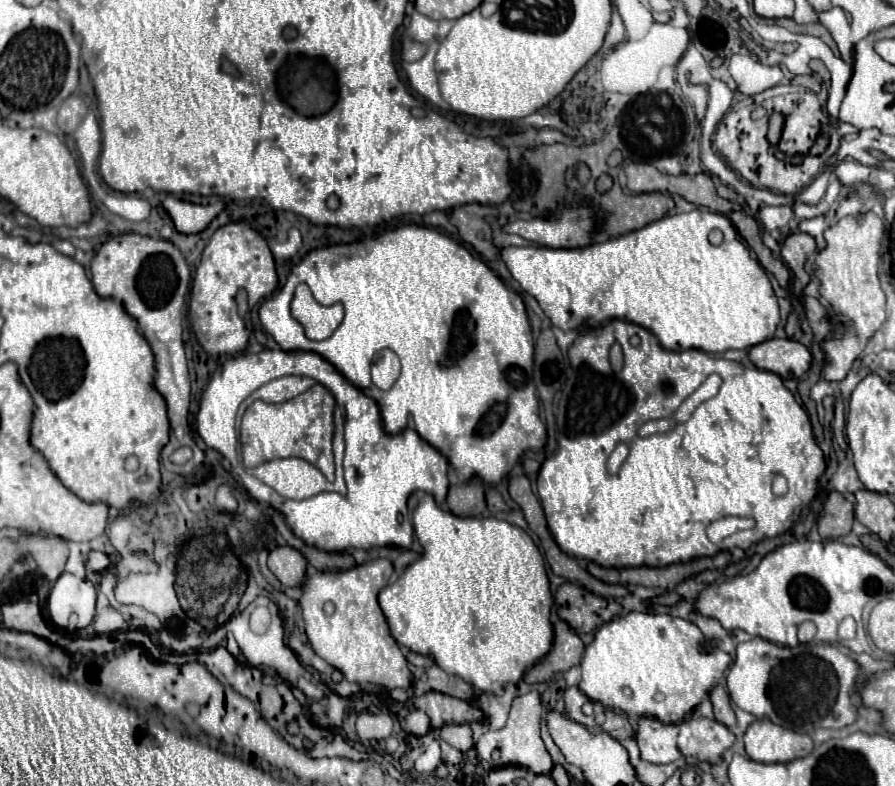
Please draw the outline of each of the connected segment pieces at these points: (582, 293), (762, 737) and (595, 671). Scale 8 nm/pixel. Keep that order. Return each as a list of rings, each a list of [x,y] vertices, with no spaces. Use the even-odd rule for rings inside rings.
[[[693,209],[691,213],[681,213],[681,215],[667,215],[655,223],[649,223],[645,225],[643,229],[637,229],[637,231],[631,231],[629,235],[625,237],[619,237],[619,239],[609,239],[609,241],[597,241],[589,247],[583,247],[583,249],[547,249],[547,247],[503,247],[499,251],[503,263],[507,265],[509,273],[513,275],[513,279],[519,281],[521,289],[529,295],[533,295],[539,303],[539,307],[543,309],[543,313],[551,319],[551,323],[563,331],[577,331],[581,329],[581,325],[585,325],[585,321],[589,321],[589,325],[601,325],[605,321],[609,321],[609,317],[621,317],[623,321],[633,321],[635,325],[641,325],[645,329],[649,329],[659,341],[661,345],[665,345],[665,349],[673,349],[673,351],[687,351],[687,349],[701,349],[705,353],[725,353],[727,349],[749,349],[761,341],[767,341],[769,337],[773,337],[773,331],[779,323],[779,305],[777,305],[777,297],[771,289],[771,283],[765,275],[765,269],[751,259],[749,255],[749,249],[745,247],[745,243],[741,241],[737,229],[733,229],[733,223],[725,217],[725,215],[719,215],[719,213],[711,213],[709,209]],[[713,229],[719,229],[723,235],[725,235],[725,241],[715,247],[709,243],[707,235],[713,231]]]
[[[769,719],[753,721],[743,741],[747,755],[759,763],[787,763],[809,755],[815,747],[809,735],[785,729]]]
[[[627,613],[605,623],[597,633],[593,643],[585,649],[581,661],[581,681],[579,689],[591,699],[605,707],[621,709],[629,717],[657,717],[663,723],[679,723],[707,697],[709,689],[719,681],[729,665],[729,655],[719,651],[713,641],[707,641],[703,633],[689,621],[671,615],[649,615],[649,613]],[[623,689],[631,689],[631,697]]]

